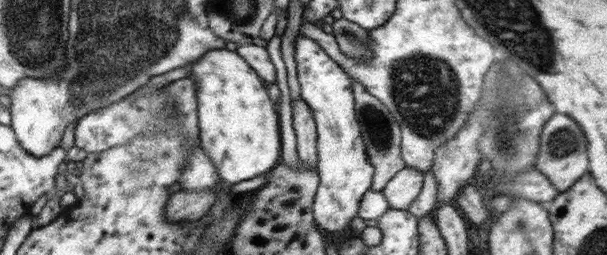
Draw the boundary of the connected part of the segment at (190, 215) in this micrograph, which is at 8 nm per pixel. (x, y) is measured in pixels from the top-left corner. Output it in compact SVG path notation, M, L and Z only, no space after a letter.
M180 190L166 201L166 220L168 222L195 222L201 219L216 201L214 192L188 192Z

